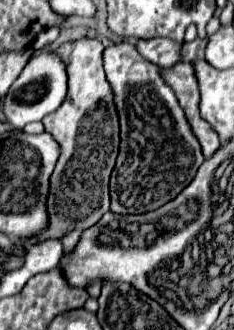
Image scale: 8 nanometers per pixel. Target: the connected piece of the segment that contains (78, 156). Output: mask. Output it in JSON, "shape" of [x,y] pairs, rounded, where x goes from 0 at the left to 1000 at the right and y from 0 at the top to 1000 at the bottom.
{"shape":[[[346,115],[286,127],[235,152],[278,188],[295,279],[244,339],[184,358],[209,400],[261,442],[209,570],[209,697],[115,739],[201,721],[261,721],[303,697],[372,697],[466,642],[466,527],[509,461],[509,345],[483,321],[483,273],[449,236],[432,188],[440,133],[415,115]]]}

